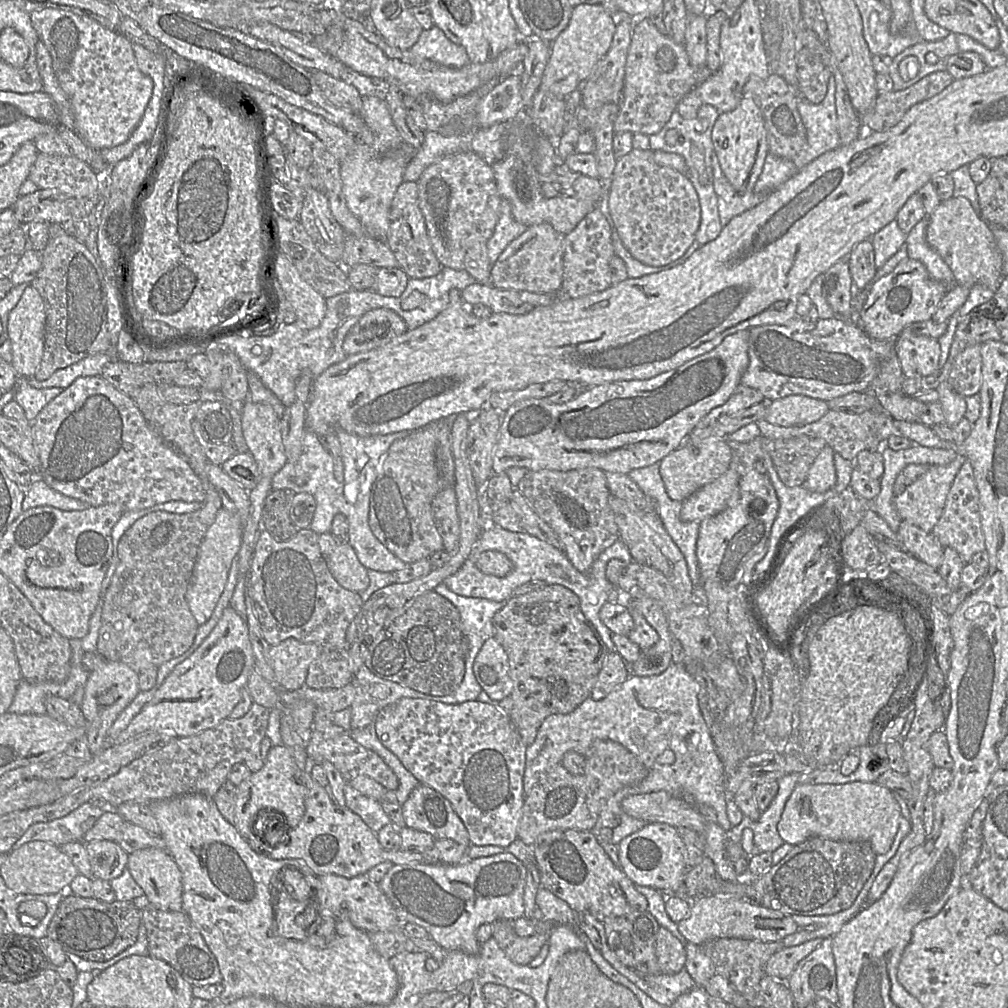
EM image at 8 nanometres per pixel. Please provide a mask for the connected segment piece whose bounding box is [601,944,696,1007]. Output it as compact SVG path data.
M603 944L601 948L606 958L622 975L663 1006L670 1007L680 995L696 986L685 969L676 974L644 975L624 965L608 945Z

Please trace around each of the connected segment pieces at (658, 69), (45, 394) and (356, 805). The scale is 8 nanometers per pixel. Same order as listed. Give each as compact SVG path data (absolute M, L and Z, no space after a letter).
M650 18L643 19L632 30L621 107L614 122L615 133L641 133L647 136L658 133L676 110L679 101L711 74L706 66L692 66L683 45L661 34Z
M18 377L15 386L8 392L13 393L13 401L23 408L26 419L33 422L40 411L62 391L58 387L35 389L29 385L27 378Z
M346 780L344 786L345 806L361 817L365 824L375 833L387 824L392 824L389 815L380 802L370 798L351 787Z

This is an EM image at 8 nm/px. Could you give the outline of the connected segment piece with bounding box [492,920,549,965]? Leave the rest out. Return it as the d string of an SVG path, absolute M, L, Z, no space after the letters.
M497 920L493 924L493 936L506 955L517 964L529 965L548 942L548 933L519 936L511 920Z

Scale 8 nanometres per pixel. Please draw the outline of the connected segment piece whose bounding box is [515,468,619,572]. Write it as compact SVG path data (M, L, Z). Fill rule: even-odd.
M601 469L528 471L515 489L554 530L563 544L563 551L580 572L587 571L597 556L619 539L618 525L609 505L606 473Z

